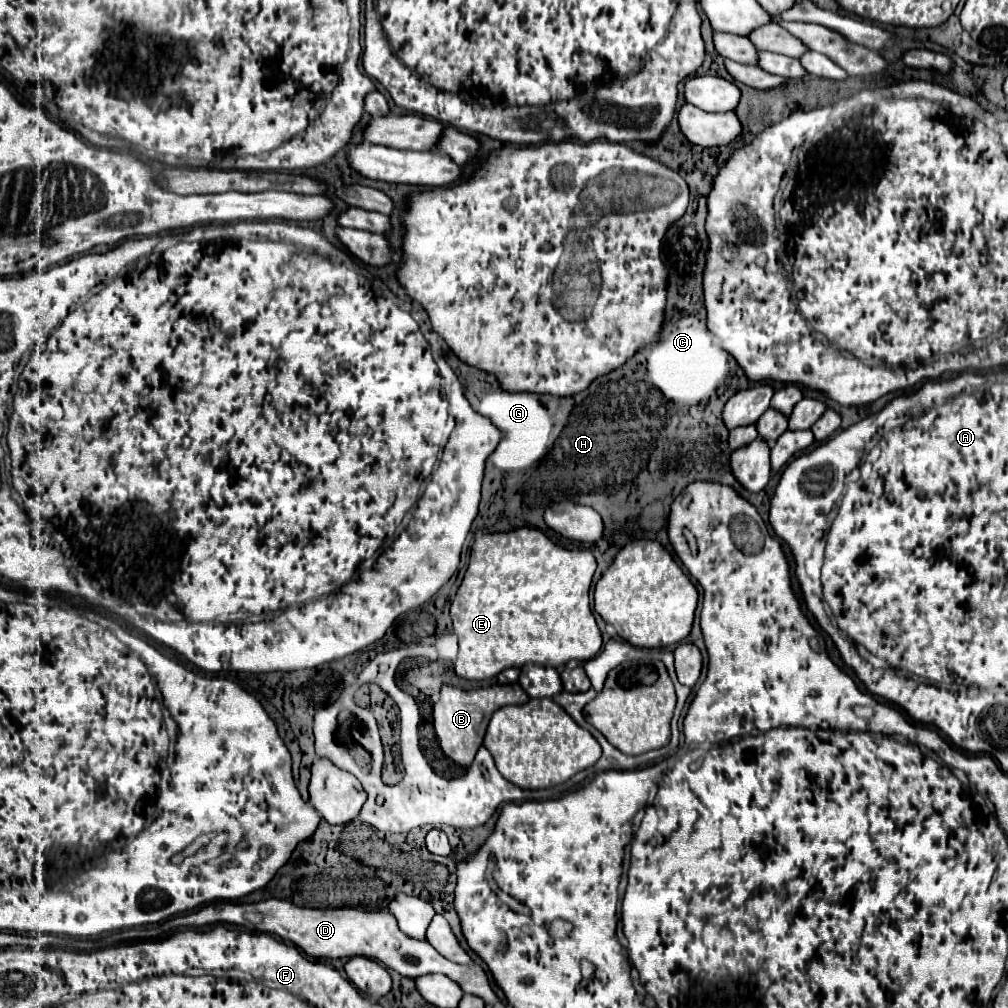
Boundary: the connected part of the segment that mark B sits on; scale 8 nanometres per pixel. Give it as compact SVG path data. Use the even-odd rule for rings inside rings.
M519 683L497 685L489 689L475 689L475 691L463 691L459 687L443 685L439 701L433 707L433 725L435 725L435 733L439 737L443 753L463 767L471 765L477 749L483 743L485 727L489 725L489 719L495 713L495 709L505 705L523 705L527 701L529 697L527 693L523 693L523 687Z

